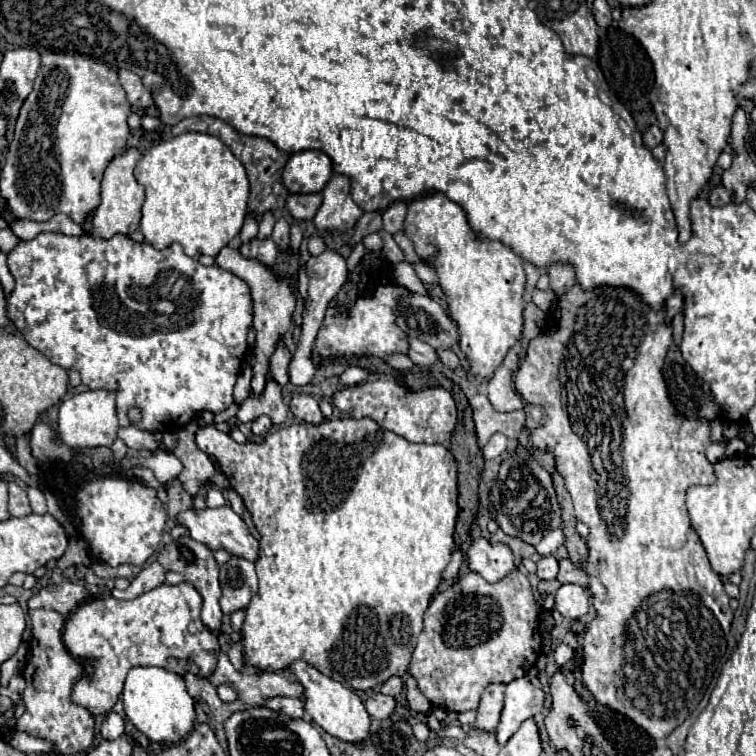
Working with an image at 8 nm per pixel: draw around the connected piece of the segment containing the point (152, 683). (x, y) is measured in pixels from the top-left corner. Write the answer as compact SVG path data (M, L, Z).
M132 668L122 692L128 720L154 744L174 744L186 738L194 726L194 698L188 694L182 676L164 668Z

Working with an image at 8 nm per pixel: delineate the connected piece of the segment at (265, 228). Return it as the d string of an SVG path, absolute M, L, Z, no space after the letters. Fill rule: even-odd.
M268 210L268 212L262 216L262 220L260 220L260 232L258 232L258 238L266 238L266 236L270 236L270 234L272 234L272 226L274 226L274 222L276 222L274 212Z

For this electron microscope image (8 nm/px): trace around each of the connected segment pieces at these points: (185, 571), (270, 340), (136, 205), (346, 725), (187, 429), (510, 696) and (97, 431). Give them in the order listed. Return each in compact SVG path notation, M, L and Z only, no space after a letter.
M182 536L182 538L172 540L170 544L166 544L162 548L162 552L158 554L158 562L166 570L182 574L184 580L200 592L200 596L202 596L202 622L212 634L218 636L220 634L220 624L222 624L222 610L220 610L218 600L222 596L222 590L220 590L220 584L218 584L218 564L212 556L212 550L206 548L204 544L192 540L190 536Z
M224 246L216 254L216 266L236 274L242 278L250 290L252 290L252 300L254 300L254 330L256 330L256 362L254 362L254 376L252 376L252 396L260 396L266 386L268 370L270 370L270 356L274 354L278 342L284 338L292 324L292 314L296 308L296 278L292 276L278 276L274 274L268 266L262 266L256 258L244 258L238 248Z
M128 148L118 154L104 172L102 180L102 202L94 210L92 218L92 232L100 238L112 238L114 234L132 234L140 226L140 210L144 204L144 186L134 178L134 166L142 158L140 148Z
M292 662L284 672L292 674L304 688L302 696L304 696L304 710L310 716L312 722L316 722L318 726L322 726L328 734L346 740L346 742L362 742L368 738L368 730L370 730L370 714L366 712L362 700L346 686L342 686L340 682L332 680L330 676L322 674L318 668L310 666L308 662Z
M190 422L188 426L184 426L180 430L180 442L178 446L172 450L174 456L184 464L184 470L180 472L178 480L182 482L184 490L190 494L190 496L196 496L198 490L204 486L204 482L214 482L220 490L226 490L230 488L230 482L228 478L218 472L212 464L212 460L196 446L194 442L194 434L196 430L200 428L200 422Z
M526 676L516 678L506 688L506 700L500 724L496 728L498 744L504 746L510 736L520 728L520 724L528 718L534 718L544 708L544 690L540 686L534 686Z
M86 390L62 400L58 410L58 434L62 442L70 448L92 448L92 446L112 446L118 434L116 416L116 394L114 390Z

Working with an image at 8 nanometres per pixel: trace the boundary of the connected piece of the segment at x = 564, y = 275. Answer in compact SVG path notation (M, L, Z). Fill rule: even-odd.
M552 264L548 268L548 276L550 276L550 286L558 296L568 292L576 282L574 268L568 266L568 264Z

